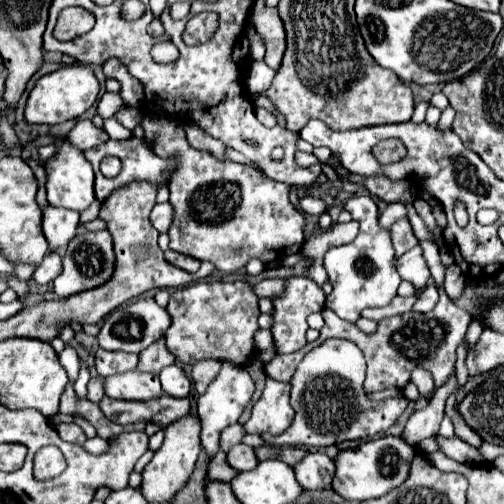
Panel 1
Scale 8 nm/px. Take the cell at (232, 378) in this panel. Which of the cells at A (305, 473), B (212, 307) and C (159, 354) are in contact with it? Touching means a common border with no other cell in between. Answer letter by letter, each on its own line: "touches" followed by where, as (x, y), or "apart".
A: apart
B: touches (232, 363)
C: apart

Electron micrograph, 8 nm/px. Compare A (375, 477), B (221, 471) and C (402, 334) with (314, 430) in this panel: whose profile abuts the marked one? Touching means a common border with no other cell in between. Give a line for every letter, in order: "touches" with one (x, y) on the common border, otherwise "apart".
A: touches (372, 438)
B: apart
C: touches (337, 338)

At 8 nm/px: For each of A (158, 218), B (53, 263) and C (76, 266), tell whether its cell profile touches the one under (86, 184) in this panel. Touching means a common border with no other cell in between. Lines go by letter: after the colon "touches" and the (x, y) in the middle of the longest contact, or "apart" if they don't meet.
A: apart
B: apart
C: apart

